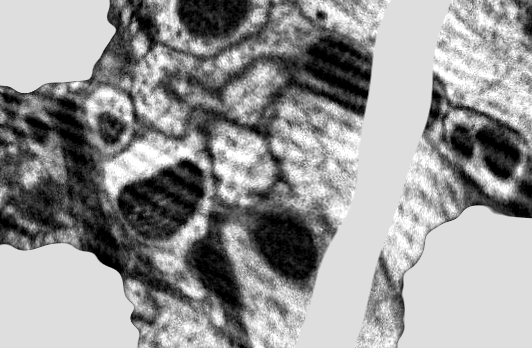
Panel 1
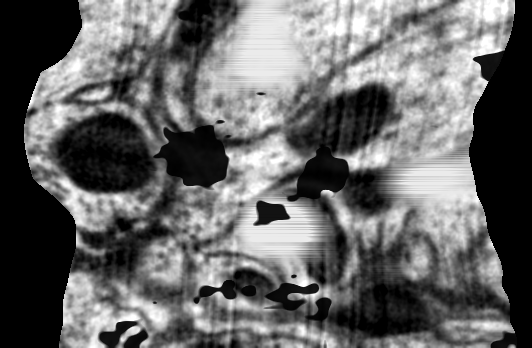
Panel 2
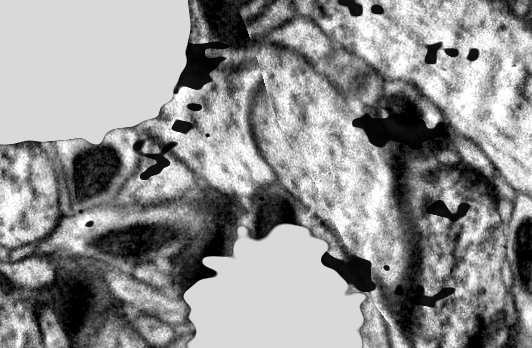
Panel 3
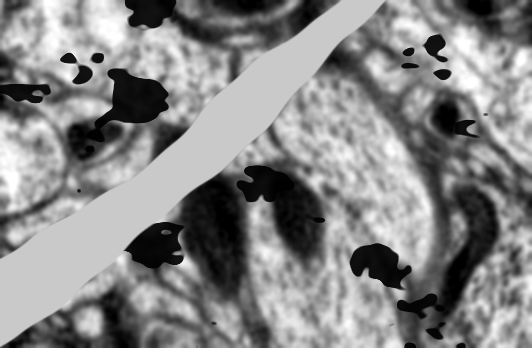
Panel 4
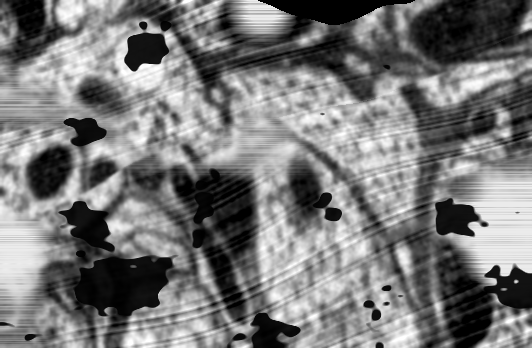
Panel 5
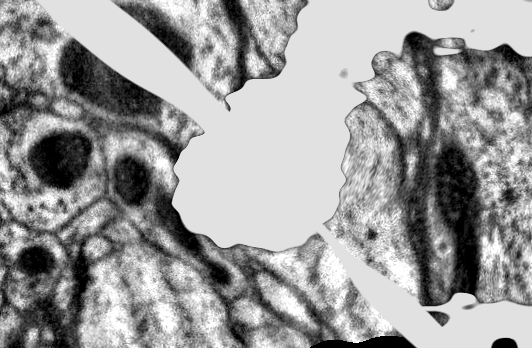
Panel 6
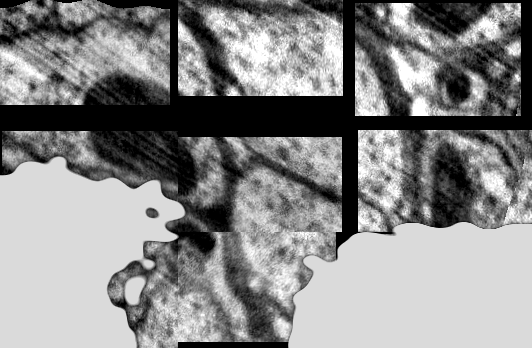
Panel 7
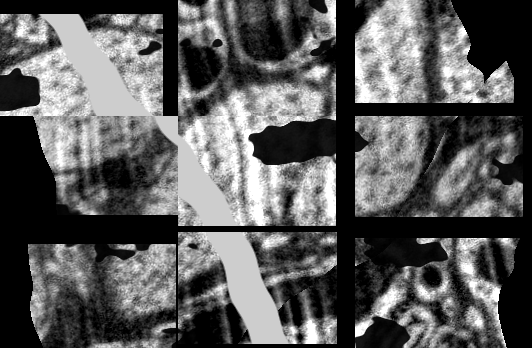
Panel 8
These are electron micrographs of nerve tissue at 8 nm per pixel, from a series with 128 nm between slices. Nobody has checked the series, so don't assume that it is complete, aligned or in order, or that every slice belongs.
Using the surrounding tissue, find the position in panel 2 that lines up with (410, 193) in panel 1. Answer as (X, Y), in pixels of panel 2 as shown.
(306, 19)

